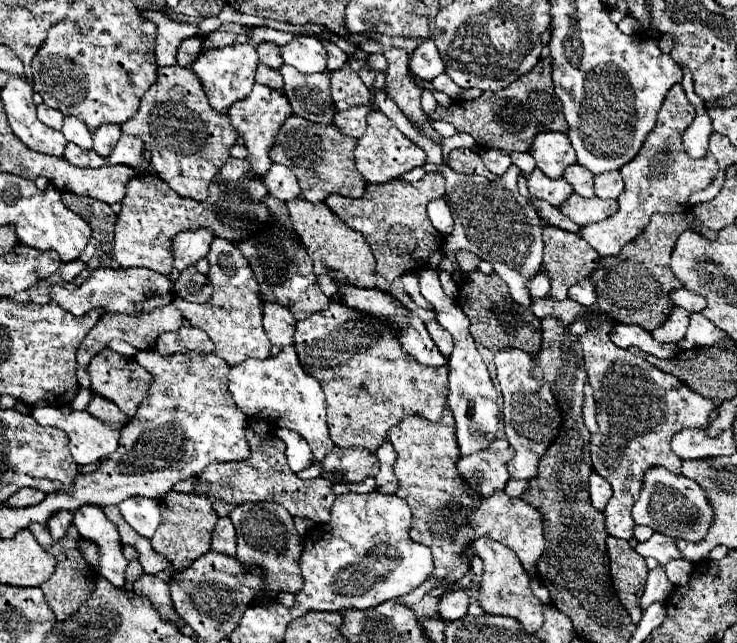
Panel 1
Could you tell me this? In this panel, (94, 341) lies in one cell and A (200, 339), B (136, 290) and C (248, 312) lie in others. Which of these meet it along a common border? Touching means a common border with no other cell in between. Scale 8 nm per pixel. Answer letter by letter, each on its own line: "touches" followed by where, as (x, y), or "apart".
A: touches (165, 332)
B: touches (137, 314)
C: touches (179, 311)

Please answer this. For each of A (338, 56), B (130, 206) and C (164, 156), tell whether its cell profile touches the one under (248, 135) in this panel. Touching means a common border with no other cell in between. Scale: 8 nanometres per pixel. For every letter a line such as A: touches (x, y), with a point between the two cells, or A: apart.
A: apart
B: touches (252, 178)
C: touches (232, 125)

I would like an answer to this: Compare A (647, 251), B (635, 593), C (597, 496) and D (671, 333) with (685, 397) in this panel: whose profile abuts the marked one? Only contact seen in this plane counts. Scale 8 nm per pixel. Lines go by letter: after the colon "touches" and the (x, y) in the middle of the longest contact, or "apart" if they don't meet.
A: touches (608, 316)
B: touches (616, 537)
C: touches (608, 482)
D: apart

